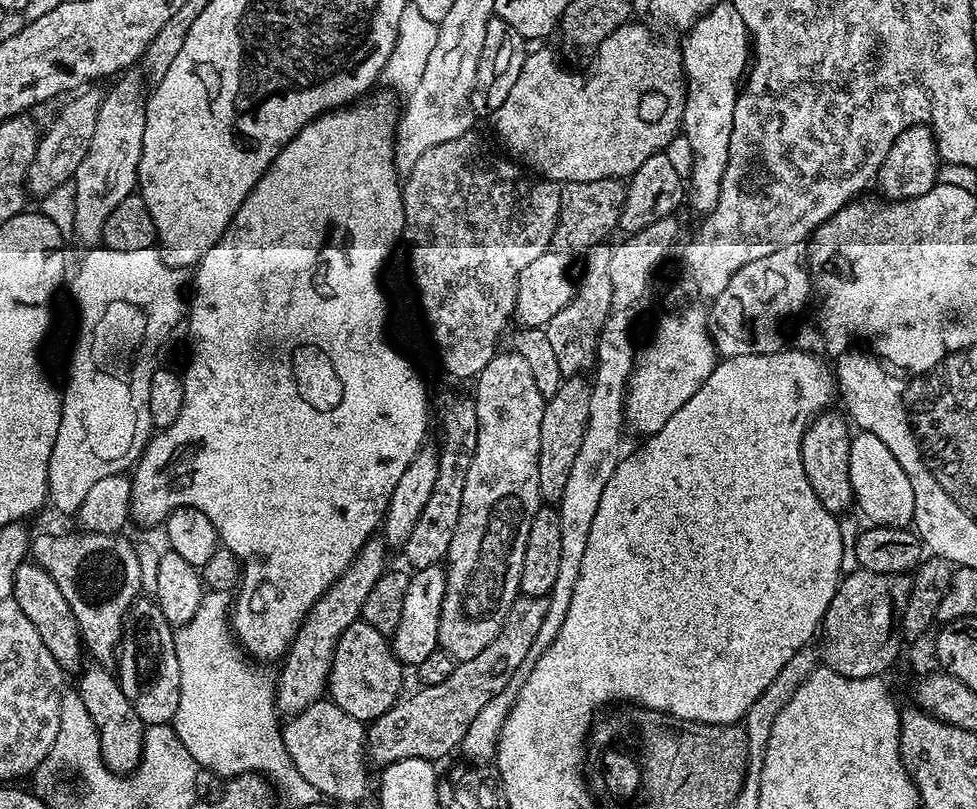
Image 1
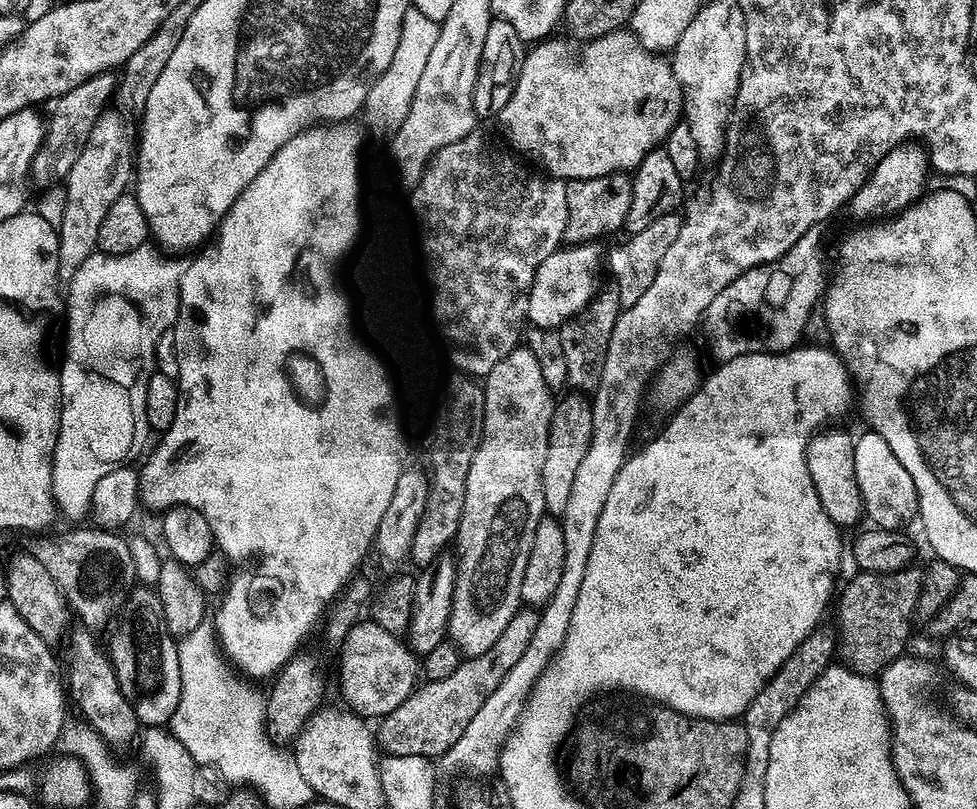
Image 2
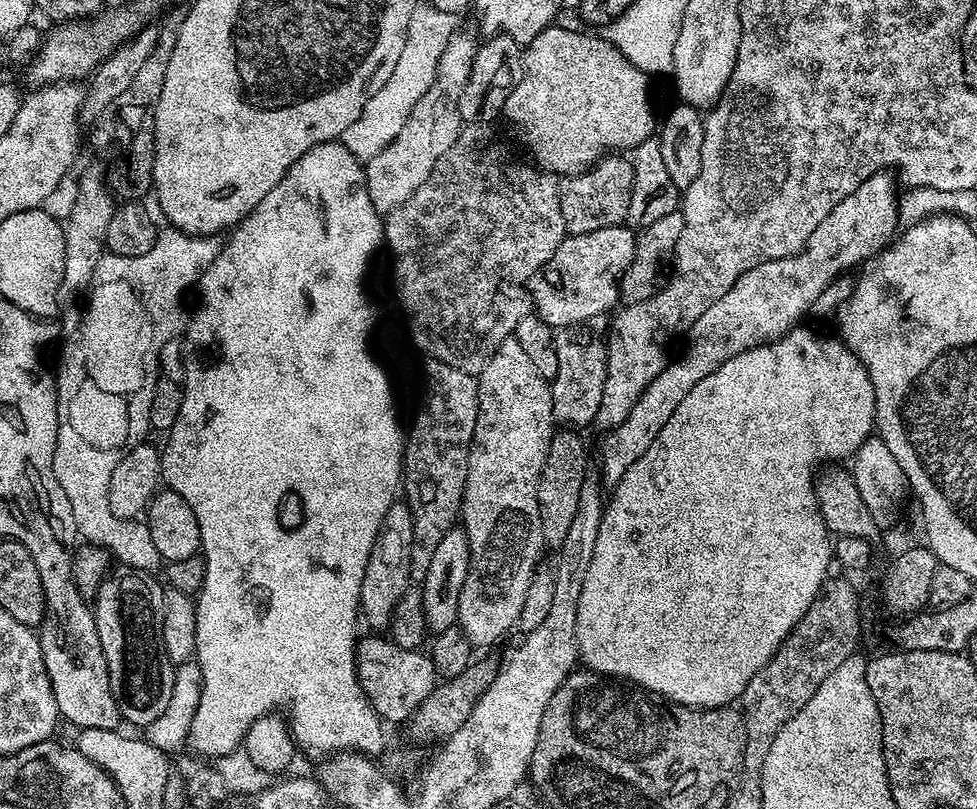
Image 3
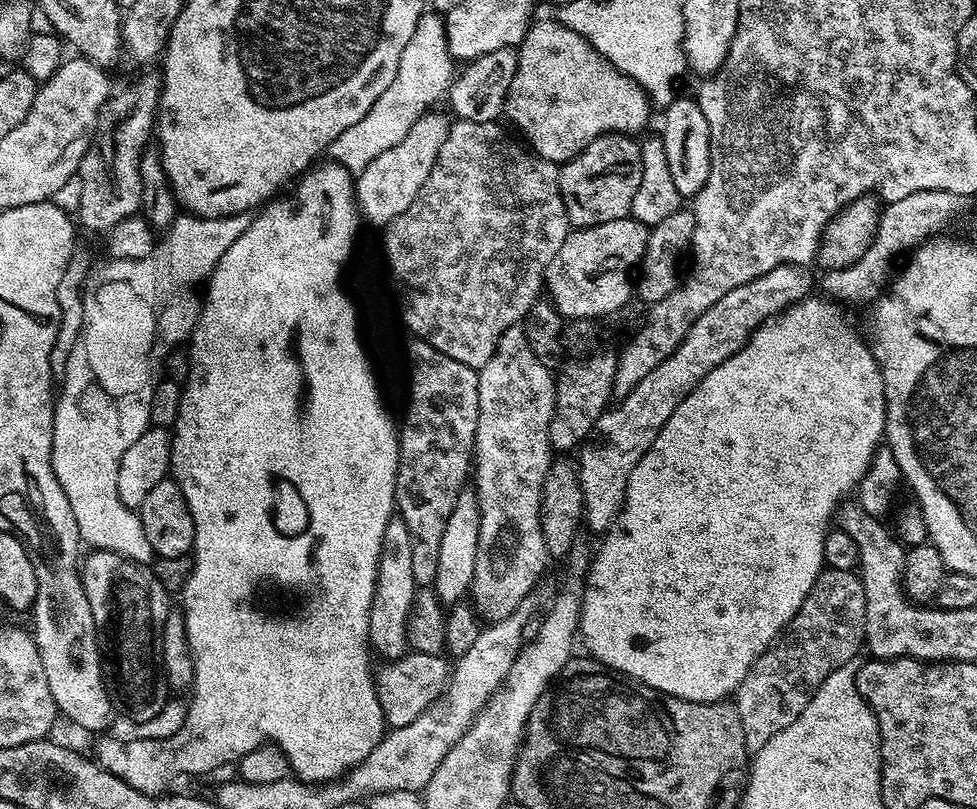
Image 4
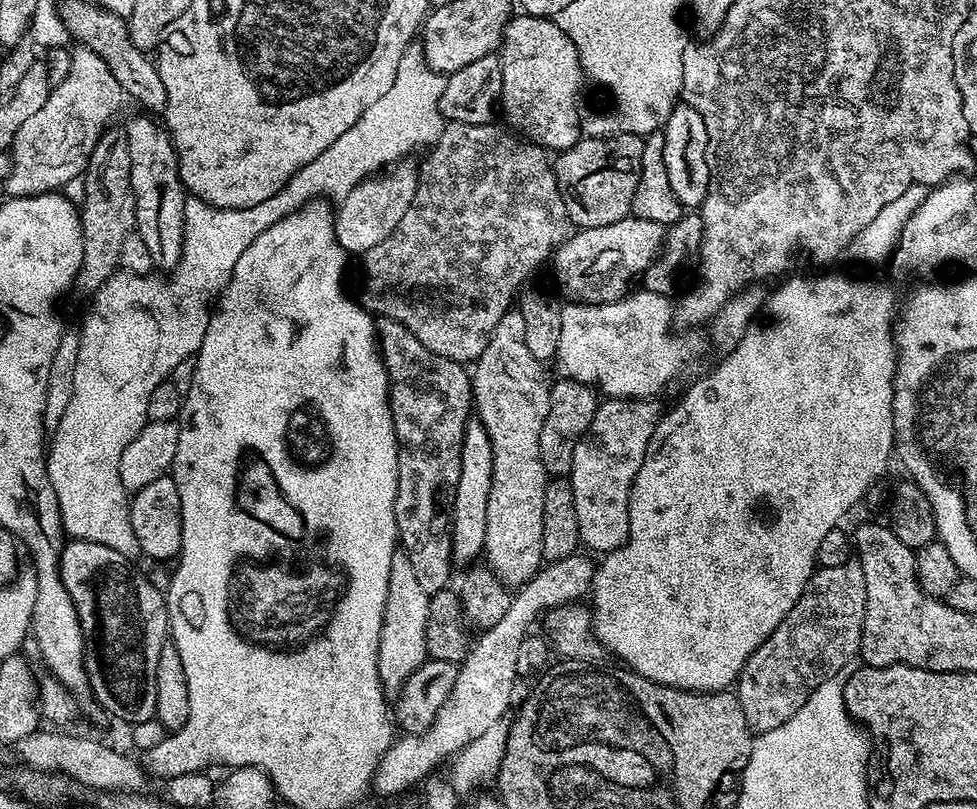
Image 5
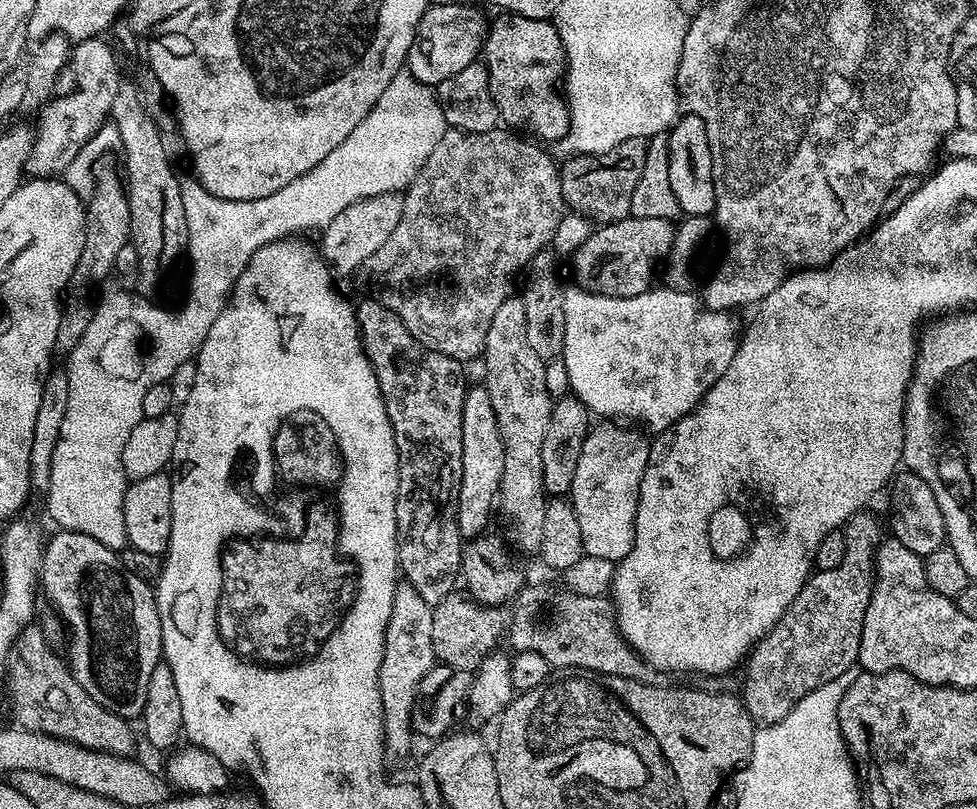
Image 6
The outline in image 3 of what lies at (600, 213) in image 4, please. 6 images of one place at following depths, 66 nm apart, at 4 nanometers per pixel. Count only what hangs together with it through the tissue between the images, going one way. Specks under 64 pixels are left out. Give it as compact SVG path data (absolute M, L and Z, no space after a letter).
M608 154L596 161L587 172L578 172L560 180L560 205L562 222L567 235L590 234L590 230L602 230L606 226L624 224L630 210L630 194L634 190L634 170L632 161L624 154Z

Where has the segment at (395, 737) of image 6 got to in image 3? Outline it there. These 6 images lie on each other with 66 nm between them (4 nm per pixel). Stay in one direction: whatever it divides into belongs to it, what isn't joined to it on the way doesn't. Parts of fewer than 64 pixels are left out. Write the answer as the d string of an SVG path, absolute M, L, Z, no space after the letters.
M393 502L390 510L382 518L382 526L378 526L378 534L374 538L374 546L370 550L370 558L366 562L366 574L362 578L360 591L360 610L362 620L369 624L369 629L384 630L391 625L392 615L406 590L413 583L410 574L412 561L412 543L414 542L414 518L412 511L404 502Z

